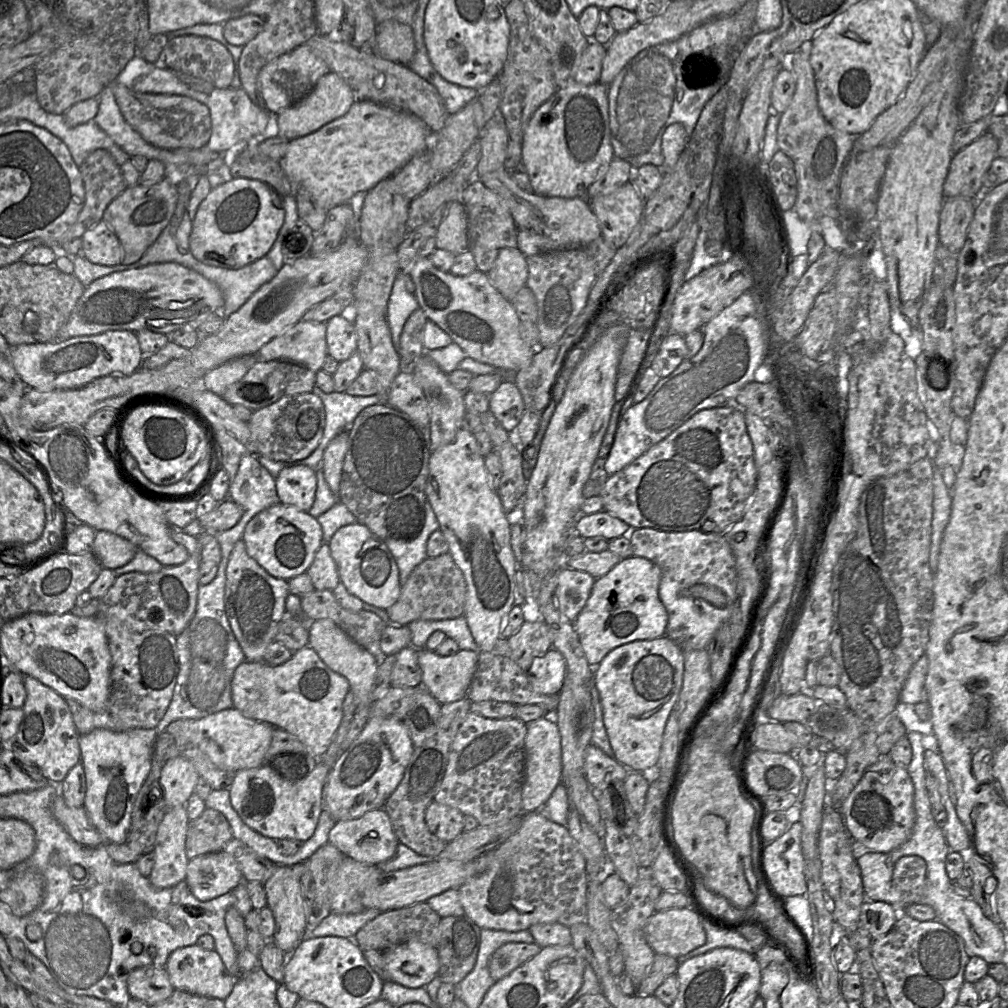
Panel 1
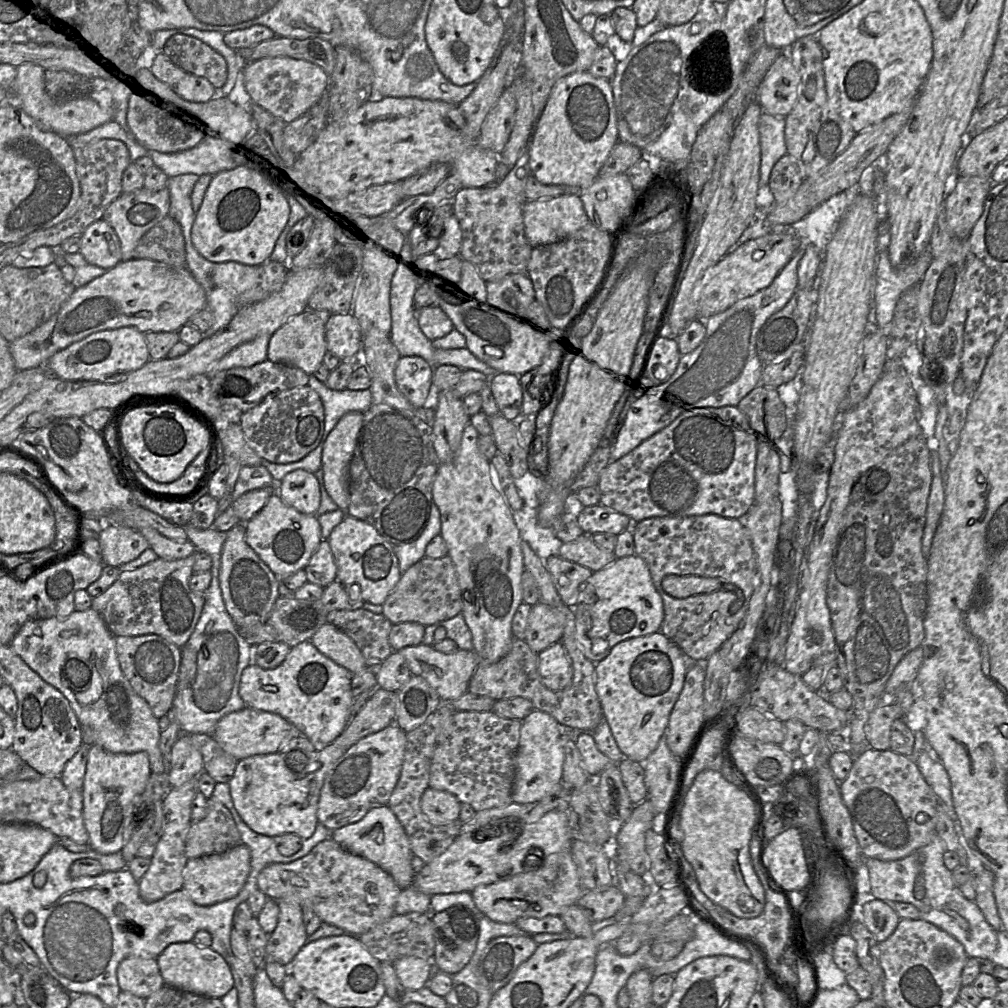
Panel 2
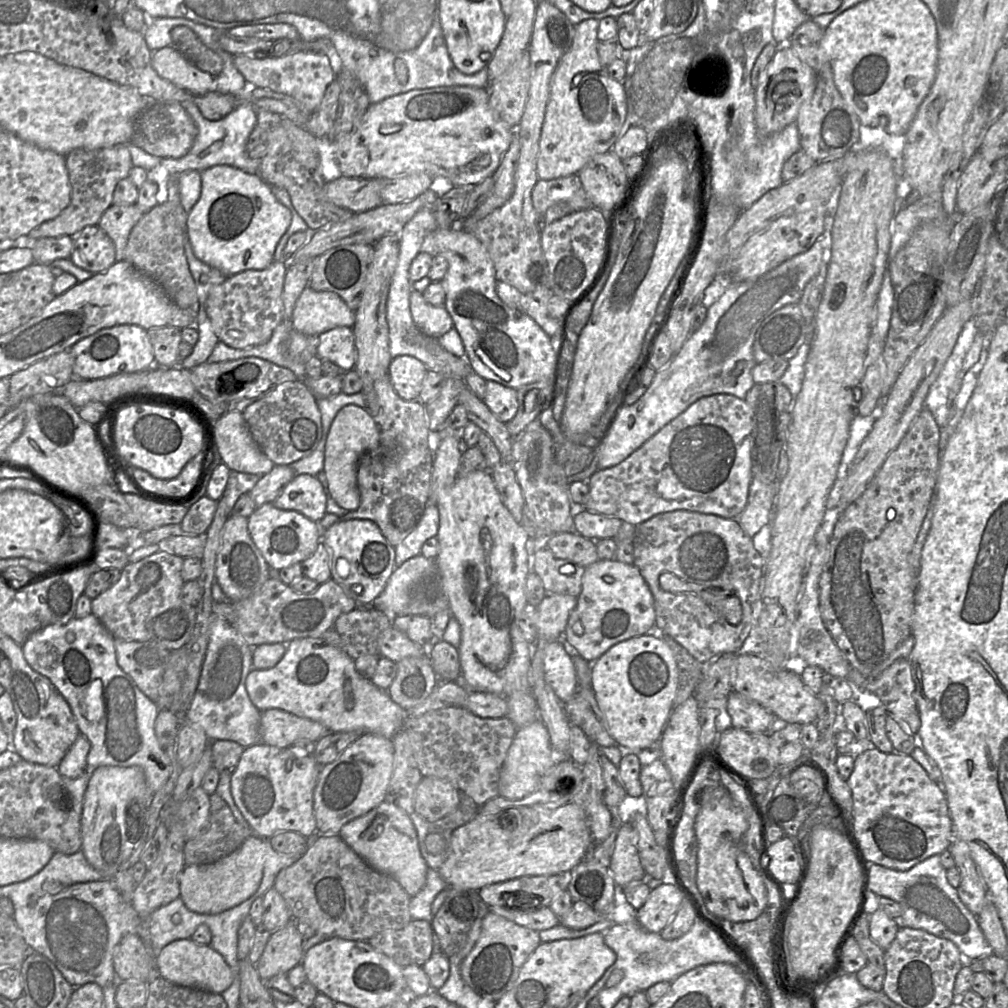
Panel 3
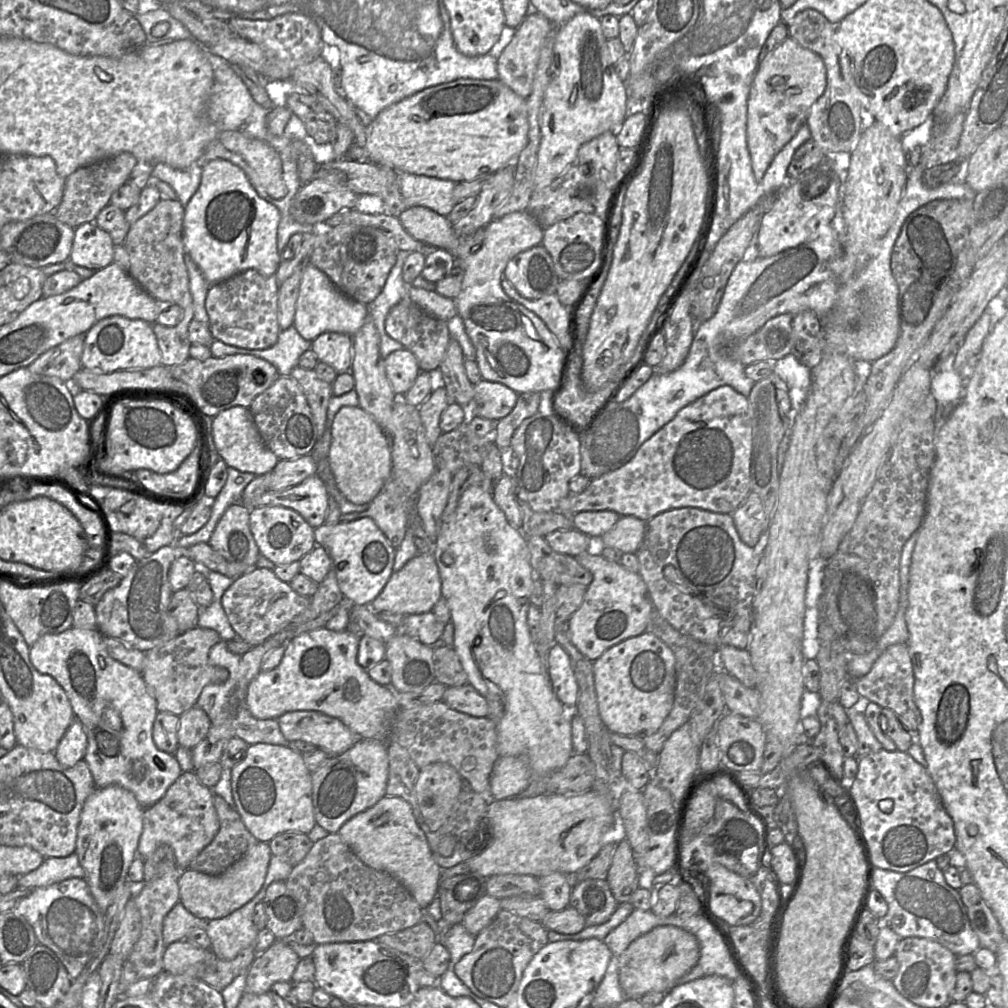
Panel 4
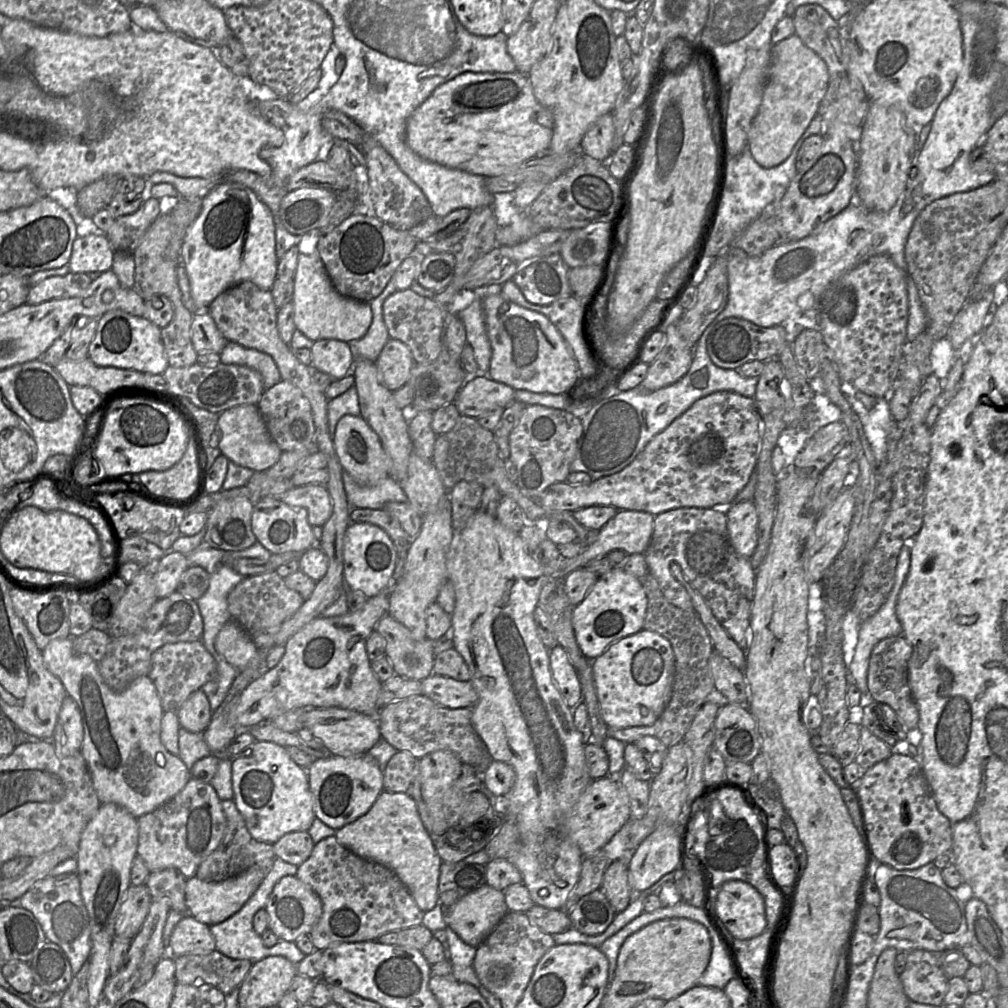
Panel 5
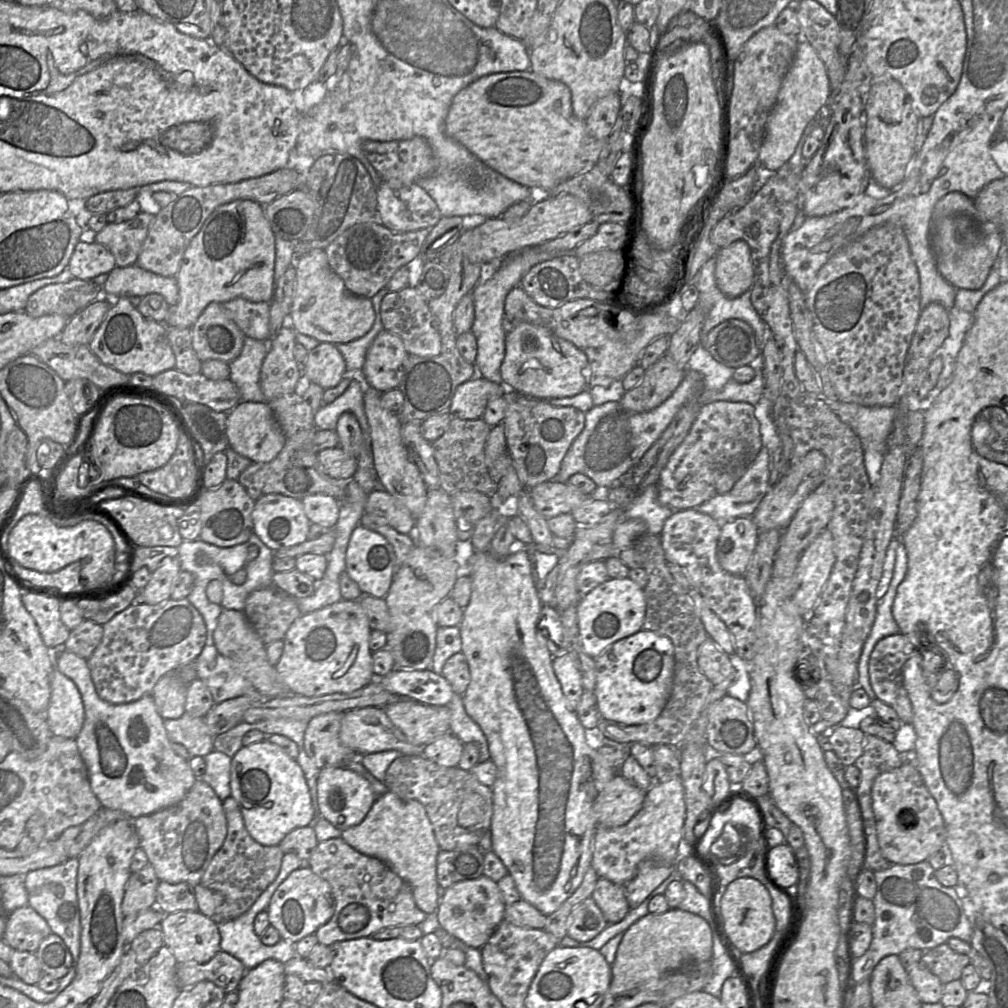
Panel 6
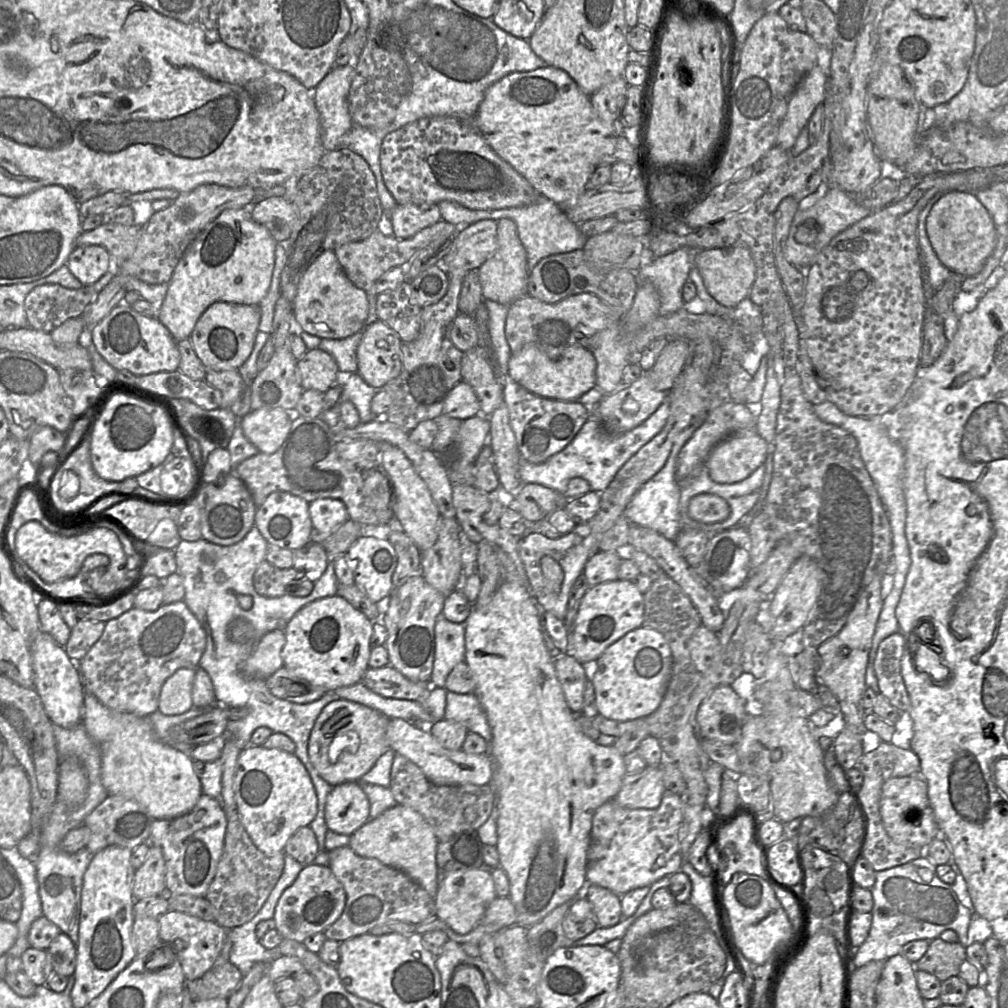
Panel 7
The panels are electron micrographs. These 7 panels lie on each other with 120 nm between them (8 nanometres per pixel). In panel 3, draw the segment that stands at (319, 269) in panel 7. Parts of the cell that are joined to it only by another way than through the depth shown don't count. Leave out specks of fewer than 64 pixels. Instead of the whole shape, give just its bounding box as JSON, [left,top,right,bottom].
[292,286,355,337]

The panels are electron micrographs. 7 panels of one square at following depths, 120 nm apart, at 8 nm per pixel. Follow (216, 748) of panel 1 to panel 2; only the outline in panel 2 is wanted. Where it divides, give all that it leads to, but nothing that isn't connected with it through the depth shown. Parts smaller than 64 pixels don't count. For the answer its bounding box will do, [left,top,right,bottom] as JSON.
[212,707,300,760]

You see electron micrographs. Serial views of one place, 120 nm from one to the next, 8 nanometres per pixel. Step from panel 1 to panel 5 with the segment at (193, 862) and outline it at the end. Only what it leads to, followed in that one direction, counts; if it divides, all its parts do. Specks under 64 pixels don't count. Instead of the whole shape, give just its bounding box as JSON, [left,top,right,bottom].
[185,866,265,926]

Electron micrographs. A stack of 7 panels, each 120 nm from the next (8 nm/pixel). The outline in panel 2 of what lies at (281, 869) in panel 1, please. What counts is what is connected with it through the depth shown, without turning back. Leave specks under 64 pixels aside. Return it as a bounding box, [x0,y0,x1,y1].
[265,900,307,966]

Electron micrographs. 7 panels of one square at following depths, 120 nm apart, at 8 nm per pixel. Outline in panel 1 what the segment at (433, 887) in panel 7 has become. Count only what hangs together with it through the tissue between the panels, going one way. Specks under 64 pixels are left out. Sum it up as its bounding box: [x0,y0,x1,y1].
[328,808,399,865]

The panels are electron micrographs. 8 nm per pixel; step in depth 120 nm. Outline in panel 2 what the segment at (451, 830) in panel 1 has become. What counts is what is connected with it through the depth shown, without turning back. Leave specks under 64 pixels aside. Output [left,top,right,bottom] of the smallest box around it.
[421,787,461,826]

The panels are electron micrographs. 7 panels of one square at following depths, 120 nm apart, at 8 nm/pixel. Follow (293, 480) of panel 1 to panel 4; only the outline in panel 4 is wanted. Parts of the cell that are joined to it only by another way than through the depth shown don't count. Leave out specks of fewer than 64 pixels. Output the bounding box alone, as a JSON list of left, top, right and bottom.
[242,475,329,528]

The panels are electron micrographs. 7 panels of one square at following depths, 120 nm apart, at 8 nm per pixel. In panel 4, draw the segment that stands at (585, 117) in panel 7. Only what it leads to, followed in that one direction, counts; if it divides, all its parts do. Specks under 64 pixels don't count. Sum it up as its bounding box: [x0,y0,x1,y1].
[347,79,528,183]

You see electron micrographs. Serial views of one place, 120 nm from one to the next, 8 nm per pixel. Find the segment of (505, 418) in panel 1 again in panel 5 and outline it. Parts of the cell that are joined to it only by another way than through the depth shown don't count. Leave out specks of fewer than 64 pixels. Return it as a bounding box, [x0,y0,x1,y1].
[455,376,515,418]

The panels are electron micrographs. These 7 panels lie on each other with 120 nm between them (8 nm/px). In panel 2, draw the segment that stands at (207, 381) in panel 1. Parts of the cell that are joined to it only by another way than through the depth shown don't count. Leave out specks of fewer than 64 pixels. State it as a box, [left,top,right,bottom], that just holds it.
[205,336,271,379]

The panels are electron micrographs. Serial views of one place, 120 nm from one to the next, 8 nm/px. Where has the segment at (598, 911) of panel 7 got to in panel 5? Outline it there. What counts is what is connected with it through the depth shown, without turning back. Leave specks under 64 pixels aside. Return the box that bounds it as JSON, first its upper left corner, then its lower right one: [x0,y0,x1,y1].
[600,860,634,913]

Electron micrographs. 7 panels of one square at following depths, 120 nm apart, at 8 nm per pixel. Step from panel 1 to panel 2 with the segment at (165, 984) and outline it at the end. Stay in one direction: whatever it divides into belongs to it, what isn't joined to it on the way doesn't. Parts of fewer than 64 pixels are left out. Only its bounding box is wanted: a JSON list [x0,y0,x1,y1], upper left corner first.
[117,957,165,1000]

